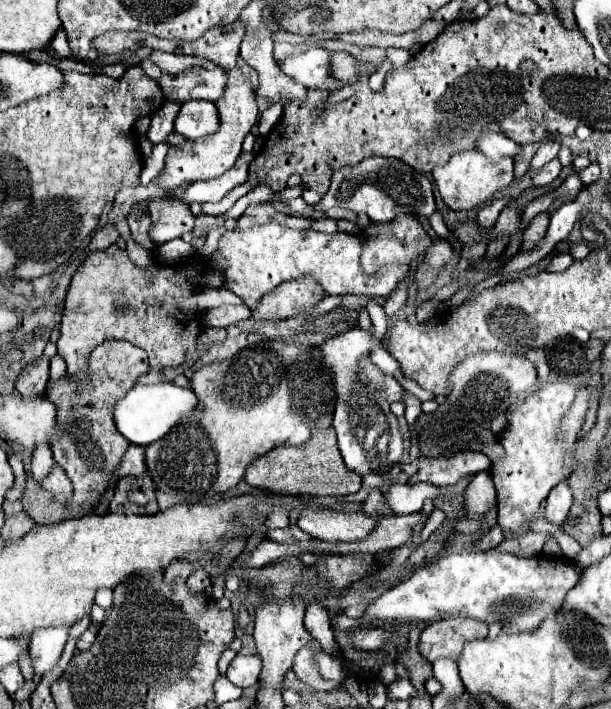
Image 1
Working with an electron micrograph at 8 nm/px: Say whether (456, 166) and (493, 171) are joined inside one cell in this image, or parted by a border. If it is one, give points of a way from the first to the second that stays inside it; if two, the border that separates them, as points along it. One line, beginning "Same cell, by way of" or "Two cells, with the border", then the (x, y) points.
Same cell, by way of (461, 176)

